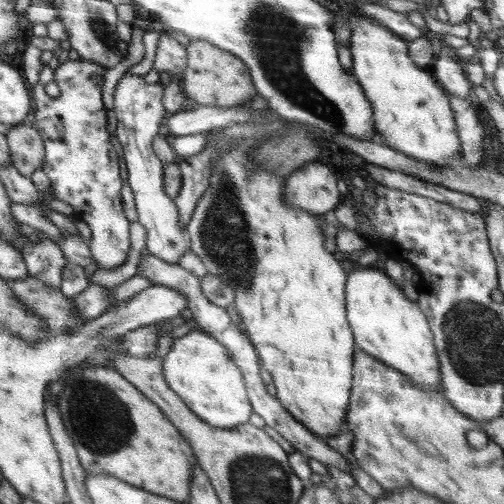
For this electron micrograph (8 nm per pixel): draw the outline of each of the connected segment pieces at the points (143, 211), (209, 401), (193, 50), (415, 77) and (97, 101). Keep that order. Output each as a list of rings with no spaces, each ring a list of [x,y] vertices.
[[[126,73],[118,81],[114,91],[114,109],[118,118],[116,138],[120,141],[124,152],[124,164],[128,175],[128,185],[134,193],[134,204],[138,213],[138,223],[146,228],[146,250],[170,265],[178,264],[187,251],[190,252],[191,239],[179,219],[179,208],[175,201],[167,196],[163,184],[163,172],[166,167],[155,153],[156,134],[160,132],[160,124],[164,120],[162,106],[164,88],[154,88],[137,75]]]
[[[193,326],[189,333],[174,339],[169,353],[163,358],[163,376],[177,396],[186,402],[188,408],[191,408],[192,412],[197,413],[204,421],[215,425],[216,428],[239,427],[240,424],[248,422],[248,418],[254,410],[242,370],[235,363],[231,351],[216,340],[211,333],[204,332],[197,327]]]
[[[191,40],[187,47],[186,66],[182,79],[184,92],[188,98],[194,99],[200,105],[211,107],[237,107],[249,102],[257,95],[255,83],[251,79],[251,71],[240,57],[226,52],[207,40]]]
[[[349,13],[351,30],[351,46],[349,51],[353,60],[352,73],[363,91],[369,97],[373,105],[377,138],[374,143],[388,146],[406,154],[416,160],[426,163],[439,164],[440,166],[453,166],[460,161],[460,148],[462,141],[459,139],[458,122],[455,120],[455,111],[451,107],[449,98],[444,96],[442,88],[436,86],[434,78],[416,65],[409,56],[409,46],[390,29],[376,24],[372,20],[366,20],[364,16],[356,16]]]
[[[81,57],[78,61],[61,61],[60,66],[53,72],[53,80],[56,82],[56,86],[60,88],[60,95],[54,98],[48,96],[45,92],[45,85],[39,82],[32,87],[32,90],[33,95],[36,96],[36,125],[34,127],[38,130],[40,138],[42,138],[43,141],[43,146],[45,147],[44,166],[42,166],[41,169],[46,173],[46,176],[50,180],[50,194],[54,199],[70,204],[78,221],[84,221],[90,227],[91,241],[88,243],[88,246],[92,253],[92,258],[98,263],[98,267],[100,267],[100,269],[115,269],[124,265],[126,258],[128,258],[128,250],[130,250],[128,228],[130,228],[130,224],[128,224],[128,220],[126,220],[126,216],[124,216],[124,212],[122,212],[122,196],[120,196],[120,188],[122,188],[124,180],[122,180],[122,176],[120,176],[120,168],[118,168],[118,154],[116,154],[116,150],[114,150],[112,144],[110,144],[110,134],[108,134],[108,128],[106,128],[106,108],[104,108],[104,104],[102,104],[102,78],[104,78],[104,73],[107,70],[108,68],[104,68],[103,64],[97,64],[94,60],[86,60]]]

